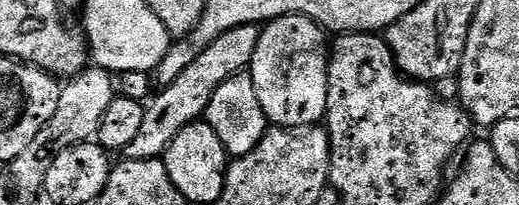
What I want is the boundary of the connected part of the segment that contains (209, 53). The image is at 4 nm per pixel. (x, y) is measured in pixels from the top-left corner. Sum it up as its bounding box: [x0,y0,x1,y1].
[124,26,261,160]

